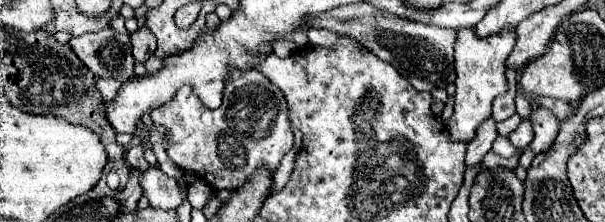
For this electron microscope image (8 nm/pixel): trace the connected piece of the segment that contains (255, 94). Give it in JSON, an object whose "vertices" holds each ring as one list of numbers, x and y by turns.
{"vertices":[[228,68,228,78,226,78,226,86,224,86,224,100,216,110,208,110,204,108,204,104,200,102,200,98,194,94,194,90,190,86,182,86,176,96,158,106,150,116,152,122,160,124,166,128,166,154,174,160,174,164,178,164,180,170,184,172,192,172,198,178,206,178,206,184,212,186,214,190,234,190,238,186,242,186,256,168,266,166,270,172,274,172,280,166,282,156,292,148,292,130,290,130,290,120,288,120,288,108,286,108,286,100,282,96,282,92,270,84,270,80,266,80,260,72,256,70,234,70]]}

